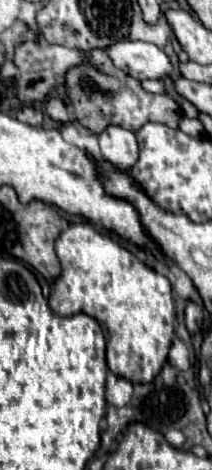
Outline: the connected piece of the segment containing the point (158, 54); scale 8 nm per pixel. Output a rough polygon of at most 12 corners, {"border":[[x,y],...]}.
{"border":[[120,40],[106,48],[118,70],[136,80],[172,74],[164,50]]}

